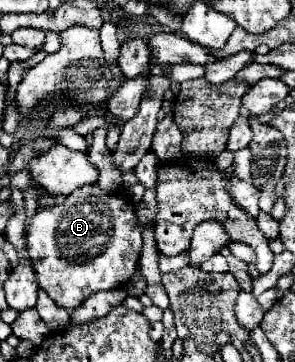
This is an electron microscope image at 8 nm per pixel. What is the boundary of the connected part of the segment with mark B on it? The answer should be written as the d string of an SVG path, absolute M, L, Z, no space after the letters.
M97 185L81 187L73 191L61 205L51 207L51 211L37 211L27 231L27 251L33 259L39 287L67 311L73 311L83 299L97 291L111 291L123 287L133 275L135 261L141 253L141 227L135 219L133 201L123 193L121 197L101 191Z

